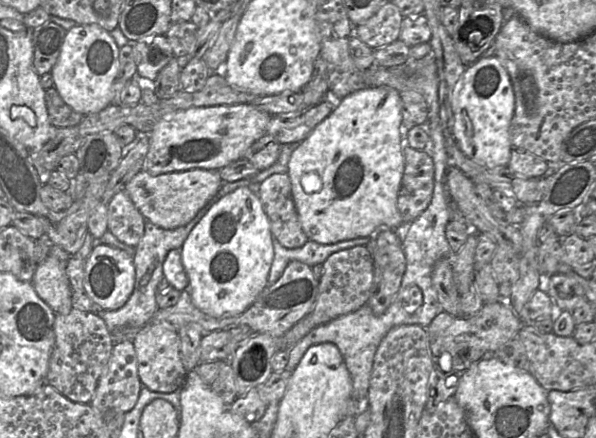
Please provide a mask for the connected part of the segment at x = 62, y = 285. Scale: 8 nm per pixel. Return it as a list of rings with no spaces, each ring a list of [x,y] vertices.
[[[48,255],[38,264],[32,284],[55,314],[67,315],[71,312],[73,291],[66,275],[65,262]]]

